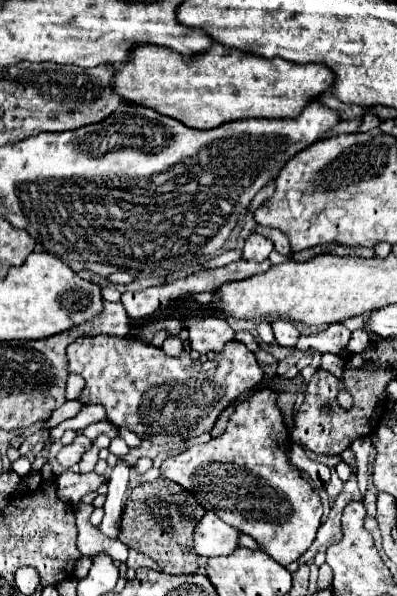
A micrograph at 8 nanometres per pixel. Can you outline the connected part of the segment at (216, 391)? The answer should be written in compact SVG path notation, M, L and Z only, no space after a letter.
M96 335L76 339L68 347L68 371L84 377L86 387L80 399L88 403L102 403L106 407L108 421L116 427L126 427L136 433L140 439L150 441L152 445L174 445L212 431L220 413L234 403L240 395L256 389L264 377L256 355L242 343L230 341L222 353L216 353L214 359L192 359L190 353L180 357L168 357L162 349L152 347L150 343L130 339L130 337L112 337Z

